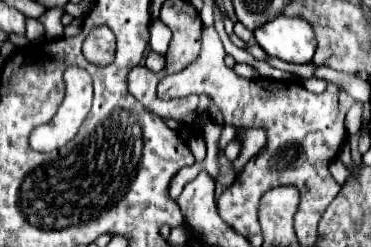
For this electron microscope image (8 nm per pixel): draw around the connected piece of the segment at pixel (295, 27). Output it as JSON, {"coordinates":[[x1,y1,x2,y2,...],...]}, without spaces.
{"coordinates":[[277,16,255,30,255,40,269,56,291,64,309,64,317,48,311,24,297,16]]}

